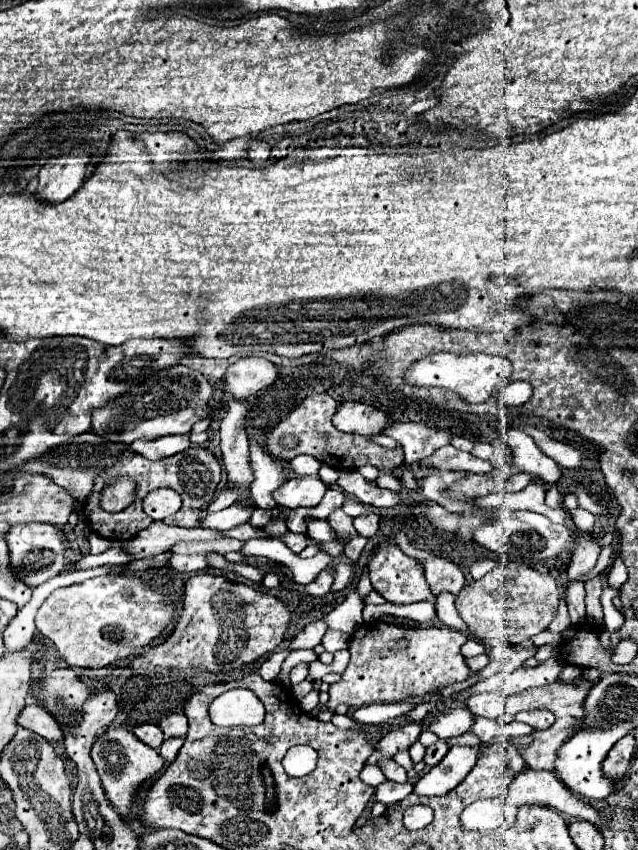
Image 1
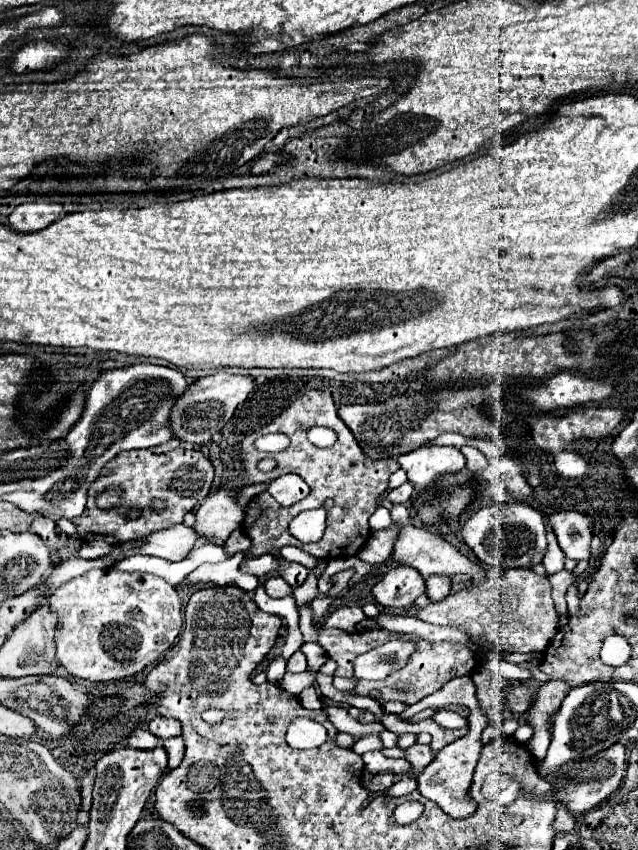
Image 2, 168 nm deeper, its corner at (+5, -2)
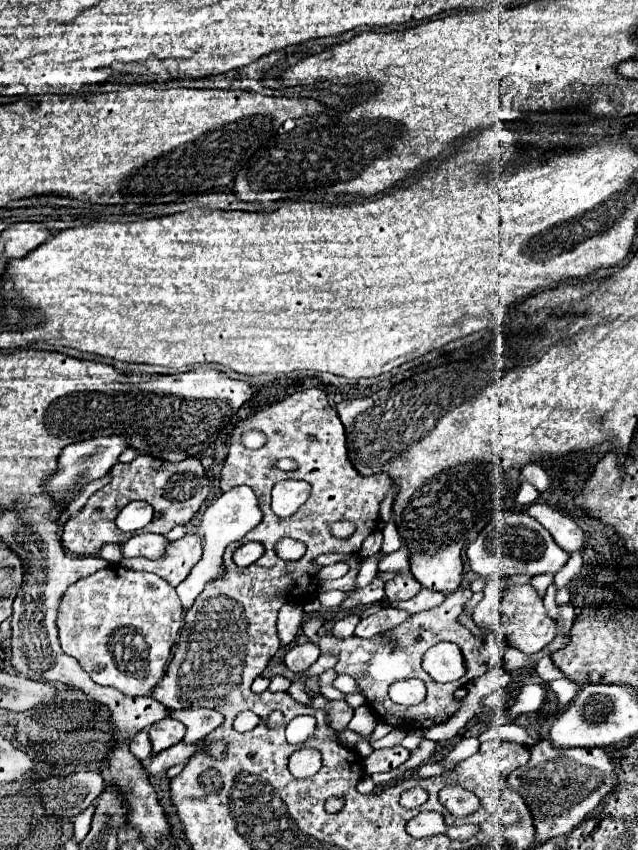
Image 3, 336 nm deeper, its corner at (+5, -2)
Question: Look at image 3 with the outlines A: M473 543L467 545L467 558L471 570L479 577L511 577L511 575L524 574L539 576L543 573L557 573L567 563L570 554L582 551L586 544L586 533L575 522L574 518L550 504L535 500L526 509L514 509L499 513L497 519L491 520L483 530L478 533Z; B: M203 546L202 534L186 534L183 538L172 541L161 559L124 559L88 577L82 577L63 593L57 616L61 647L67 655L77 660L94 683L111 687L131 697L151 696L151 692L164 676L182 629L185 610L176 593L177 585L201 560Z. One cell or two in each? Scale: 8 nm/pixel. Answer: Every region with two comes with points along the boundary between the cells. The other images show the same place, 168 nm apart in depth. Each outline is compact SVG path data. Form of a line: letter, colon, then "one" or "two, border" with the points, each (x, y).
A: two, border (525, 509), (546, 530), (553, 540), (569, 554)
B: two, border (118, 563), (127, 568), (158, 574), (175, 588)

